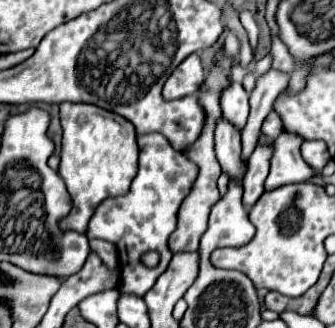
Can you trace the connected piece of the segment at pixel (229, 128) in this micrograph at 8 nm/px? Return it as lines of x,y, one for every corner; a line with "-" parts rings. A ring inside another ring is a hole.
226,119
216,121
214,129
214,141
216,141
216,155
222,165
222,171
226,171
230,177
242,179
246,169
240,159
240,129
236,125
228,123

